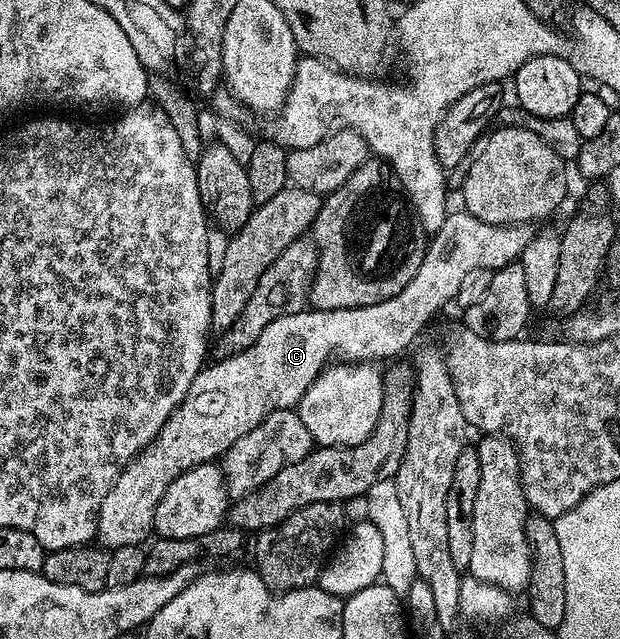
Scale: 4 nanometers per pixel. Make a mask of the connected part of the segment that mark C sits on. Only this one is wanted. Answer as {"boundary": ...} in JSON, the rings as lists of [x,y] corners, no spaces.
{"boundary":[[[447,211],[444,226],[440,226],[440,230],[429,237],[424,262],[420,262],[420,270],[416,270],[412,282],[408,282],[408,286],[404,286],[400,294],[363,308],[341,308],[331,312],[303,310],[281,316],[264,326],[264,334],[260,334],[260,338],[256,338],[252,346],[240,350],[234,356],[215,359],[215,364],[207,363],[202,371],[196,374],[188,394],[180,402],[178,409],[170,415],[160,434],[156,434],[151,444],[135,456],[115,478],[100,506],[97,543],[107,550],[113,550],[120,546],[141,545],[142,540],[146,539],[149,541],[154,532],[156,506],[160,506],[164,490],[168,490],[168,486],[172,486],[172,482],[176,482],[180,474],[225,456],[237,440],[244,438],[248,430],[256,430],[256,426],[260,426],[260,422],[264,422],[268,414],[281,408],[293,409],[304,398],[308,386],[316,382],[322,369],[331,363],[330,355],[333,352],[342,362],[383,362],[382,360],[389,361],[391,358],[401,357],[398,355],[421,334],[422,327],[430,320],[430,315],[457,297],[460,282],[464,282],[464,278],[472,274],[472,270],[497,270],[515,263],[536,233],[528,224],[489,224],[480,222],[480,218],[470,212],[457,211]]]}

